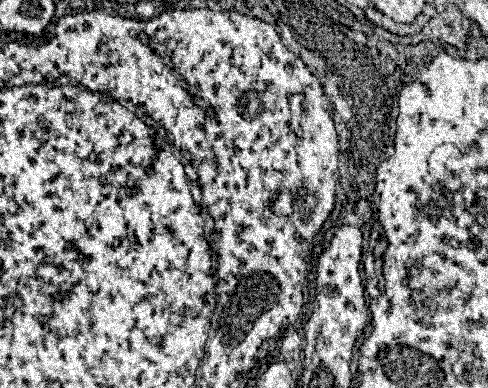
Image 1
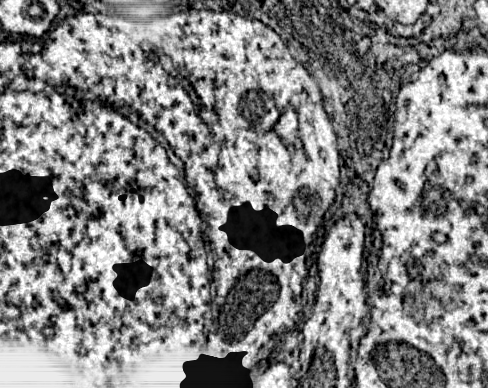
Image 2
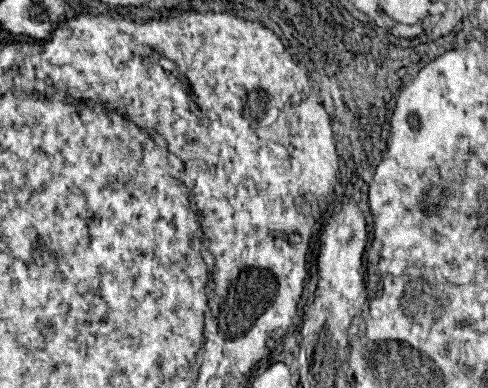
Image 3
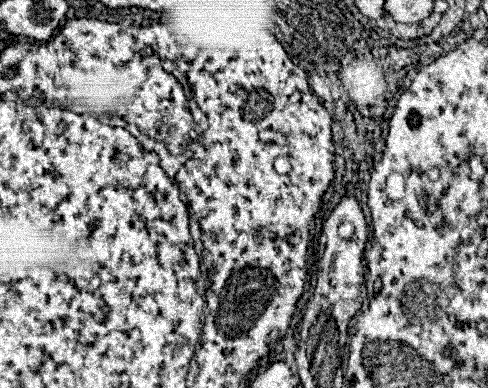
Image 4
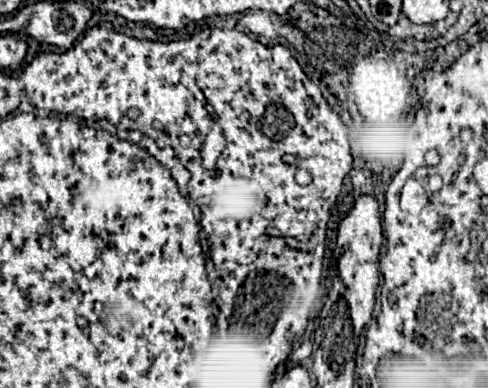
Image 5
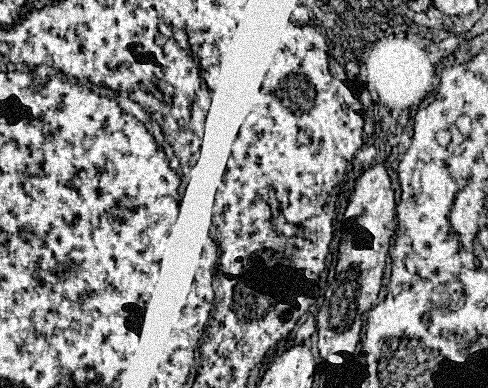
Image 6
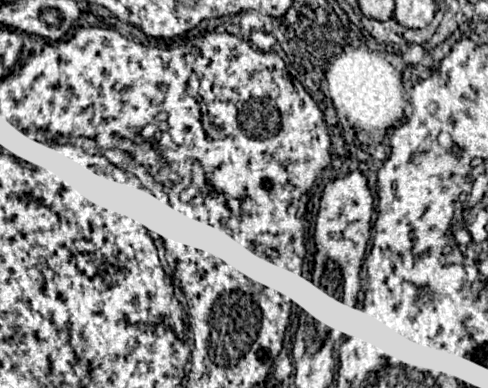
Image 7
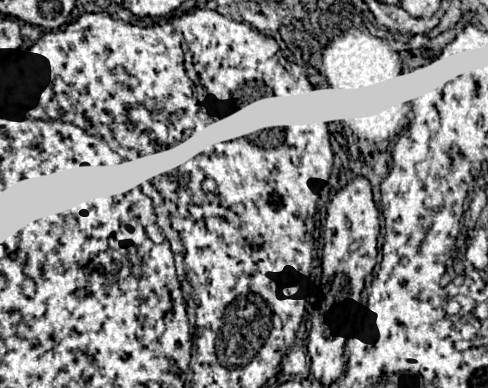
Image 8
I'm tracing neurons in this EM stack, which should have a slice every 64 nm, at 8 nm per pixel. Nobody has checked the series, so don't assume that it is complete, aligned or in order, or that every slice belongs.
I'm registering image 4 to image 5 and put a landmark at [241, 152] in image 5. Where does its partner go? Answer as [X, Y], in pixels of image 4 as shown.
[222, 140]

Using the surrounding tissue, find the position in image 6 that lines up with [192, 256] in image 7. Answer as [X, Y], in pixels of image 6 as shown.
[232, 217]

